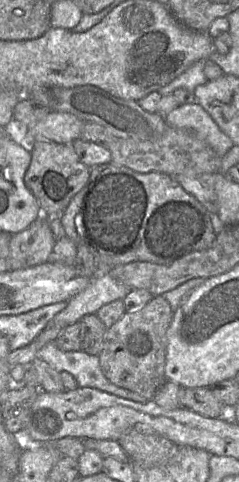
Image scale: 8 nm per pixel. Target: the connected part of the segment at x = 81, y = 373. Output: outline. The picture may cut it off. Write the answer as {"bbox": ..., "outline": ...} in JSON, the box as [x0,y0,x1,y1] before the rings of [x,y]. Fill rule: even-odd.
{"bbox":[37,341,147,403],"outline":[[[55,341],[47,343],[38,353],[37,358],[44,361],[58,372],[71,374],[78,387],[95,388],[120,398],[145,403],[147,400],[136,392],[118,387],[103,374],[98,355],[83,351],[64,352]]]}

